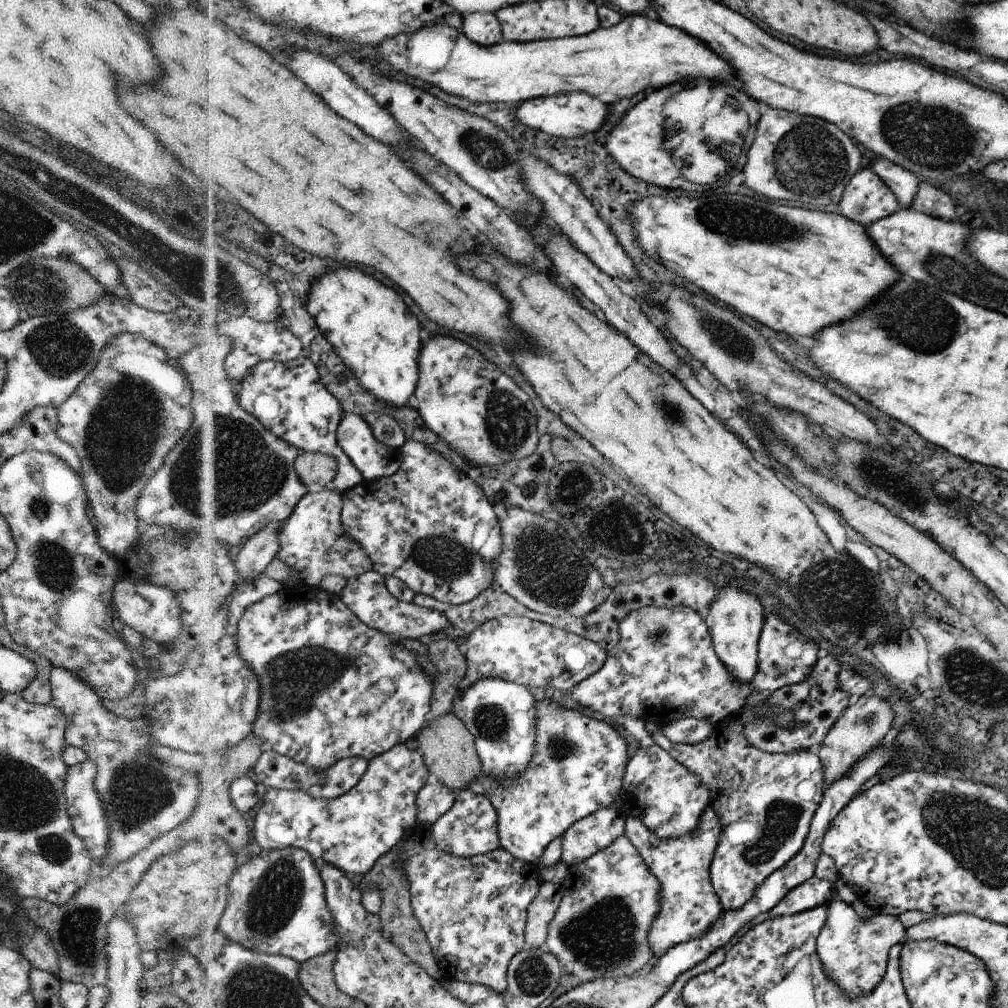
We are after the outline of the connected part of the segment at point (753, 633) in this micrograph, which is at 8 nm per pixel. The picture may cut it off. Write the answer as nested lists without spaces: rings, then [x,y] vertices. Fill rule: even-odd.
[[[722,588],[704,619],[708,620],[708,628],[712,628],[711,639],[716,640],[715,651],[720,652],[719,659],[741,683],[750,683],[759,670],[758,638],[761,638],[762,624],[765,623],[758,596],[738,588]]]

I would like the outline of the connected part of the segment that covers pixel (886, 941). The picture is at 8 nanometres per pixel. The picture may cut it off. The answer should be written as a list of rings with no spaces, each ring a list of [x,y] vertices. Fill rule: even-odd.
[[[838,898],[828,904],[828,910],[826,924],[818,938],[818,953],[823,968],[826,969],[827,976],[835,981],[848,997],[867,997],[882,982],[890,964],[891,948],[895,944],[902,944],[907,929],[892,915],[877,914],[868,920],[860,920],[852,905]]]

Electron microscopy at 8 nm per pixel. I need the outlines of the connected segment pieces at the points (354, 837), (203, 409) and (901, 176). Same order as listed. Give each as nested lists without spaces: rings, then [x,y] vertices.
[[[402,743],[390,752],[371,760],[362,782],[340,798],[320,799],[313,797],[304,789],[268,788],[261,809],[255,818],[255,838],[264,851],[298,847],[311,852],[320,866],[330,863],[343,868],[351,876],[367,874],[384,855],[390,854],[402,843],[420,822],[419,794],[433,780],[434,775],[431,773],[424,752],[421,749],[414,750],[407,743]]]
[[[218,335],[216,338],[205,338],[197,344],[193,349],[190,349],[186,354],[177,358],[181,364],[182,370],[188,377],[188,382],[193,390],[193,423],[186,431],[186,434],[179,440],[179,443],[168,453],[162,468],[148,481],[148,484],[141,492],[140,498],[137,502],[137,515],[139,522],[146,522],[151,525],[156,523],[165,527],[174,527],[175,529],[186,531],[189,533],[196,533],[197,535],[204,535],[206,538],[211,538],[214,535],[217,539],[224,541],[228,546],[238,550],[248,539],[252,536],[258,535],[259,532],[272,523],[282,523],[286,518],[290,519],[296,512],[299,504],[303,502],[303,498],[311,493],[311,489],[307,484],[304,484],[300,473],[298,472],[296,463],[299,459],[301,448],[295,444],[284,440],[284,437],[278,436],[275,432],[267,427],[260,419],[257,419],[251,412],[248,412],[241,404],[238,398],[237,383],[229,376],[226,366],[228,355],[233,351],[235,343],[230,337],[225,335]]]
[[[868,155],[867,165],[892,189],[900,208],[911,206],[918,194],[921,178],[903,166],[878,156],[874,156],[872,160]]]

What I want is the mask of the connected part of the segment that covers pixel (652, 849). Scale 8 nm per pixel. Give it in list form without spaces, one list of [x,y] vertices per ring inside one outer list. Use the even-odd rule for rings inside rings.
[[[711,804],[704,810],[698,830],[671,839],[660,838],[636,817],[626,819],[624,834],[632,836],[632,844],[636,844],[643,859],[648,860],[647,867],[652,868],[659,883],[664,884],[664,912],[660,912],[660,920],[652,925],[648,936],[649,946],[654,950],[653,964],[677,944],[706,936],[711,926],[722,916],[721,900],[711,883],[710,871],[722,832],[723,822]]]

